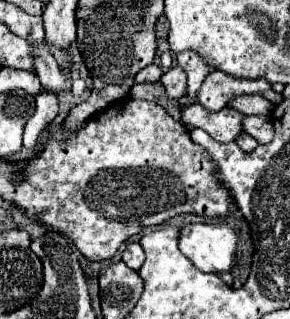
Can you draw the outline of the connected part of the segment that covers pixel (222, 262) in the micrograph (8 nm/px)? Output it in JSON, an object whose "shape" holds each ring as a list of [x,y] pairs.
{"shape":[[[189,224],[179,232],[179,250],[201,272],[231,272],[237,252],[237,236],[223,224]]]}

